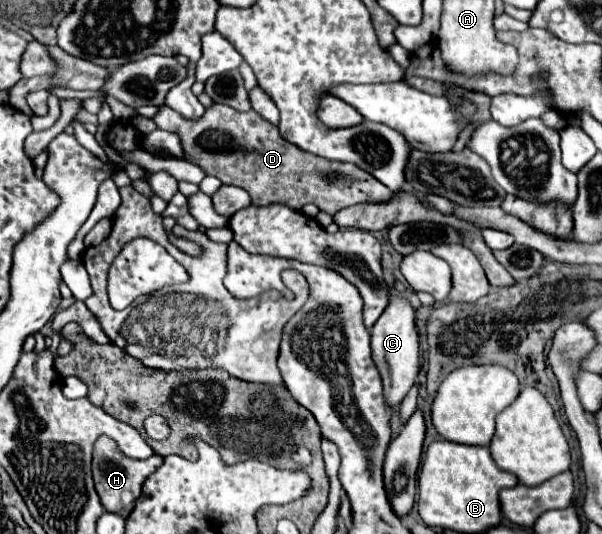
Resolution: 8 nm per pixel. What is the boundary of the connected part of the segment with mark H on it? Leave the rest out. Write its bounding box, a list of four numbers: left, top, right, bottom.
[92,437,162,517]

